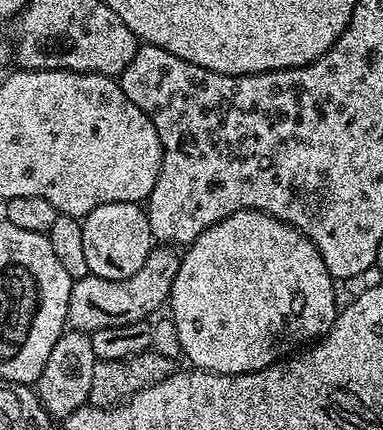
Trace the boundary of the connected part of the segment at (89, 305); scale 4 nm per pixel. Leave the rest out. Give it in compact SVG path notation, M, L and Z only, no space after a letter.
M172 245L153 246L142 269L134 277L110 281L106 277L87 275L73 282L68 302L67 326L73 331L110 329L114 325L134 325L145 322L160 306L169 302L174 277L178 277L181 252Z

